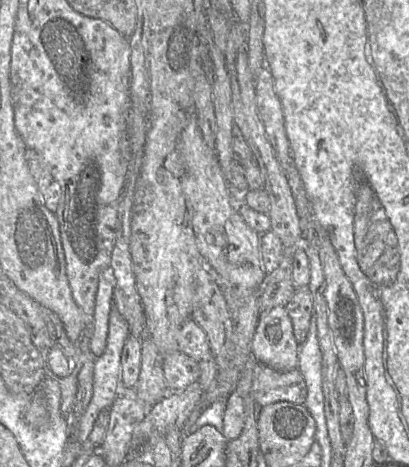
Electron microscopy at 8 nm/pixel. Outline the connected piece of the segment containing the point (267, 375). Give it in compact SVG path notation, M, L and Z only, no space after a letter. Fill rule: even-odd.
M261 362L254 367L251 391L260 407L279 401L303 405L307 397L306 383L298 368L277 371Z

